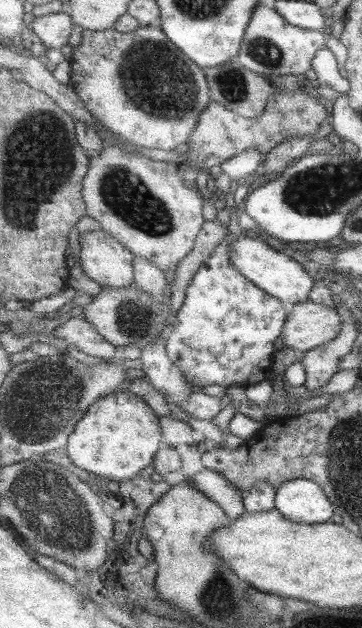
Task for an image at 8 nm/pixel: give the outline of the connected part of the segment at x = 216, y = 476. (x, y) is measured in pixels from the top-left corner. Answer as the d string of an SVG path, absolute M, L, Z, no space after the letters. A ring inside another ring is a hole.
M204 468L203 472L190 476L189 479L205 496L223 508L232 522L246 513L245 493L240 488L235 488L235 484L229 482L221 472Z

